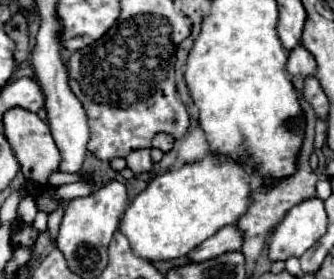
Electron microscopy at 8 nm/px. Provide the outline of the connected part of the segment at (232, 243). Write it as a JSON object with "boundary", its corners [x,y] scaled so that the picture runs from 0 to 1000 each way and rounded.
{"boundary":[[[680,806],[668,821],[656,821],[644,842],[632,842],[620,864],[608,864],[596,885],[584,885],[566,921],[572,935],[614,935],[614,928],[638,928],[674,900],[704,900],[722,892],[728,878],[728,828],[710,806]]]}

